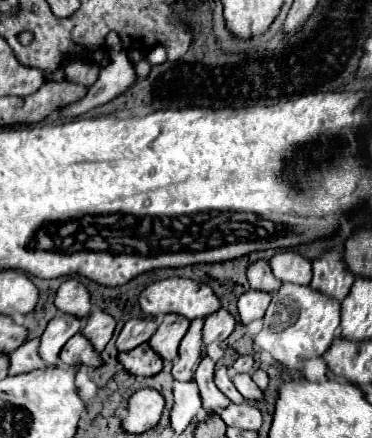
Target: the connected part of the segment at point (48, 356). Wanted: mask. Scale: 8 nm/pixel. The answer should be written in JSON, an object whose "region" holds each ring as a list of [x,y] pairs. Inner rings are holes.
{"region":[[[60,313],[54,319],[50,319],[40,339],[40,357],[46,361],[46,365],[56,365],[60,361],[58,359],[60,349],[72,335],[80,331],[80,327],[82,327],[82,321],[74,315]]]}

